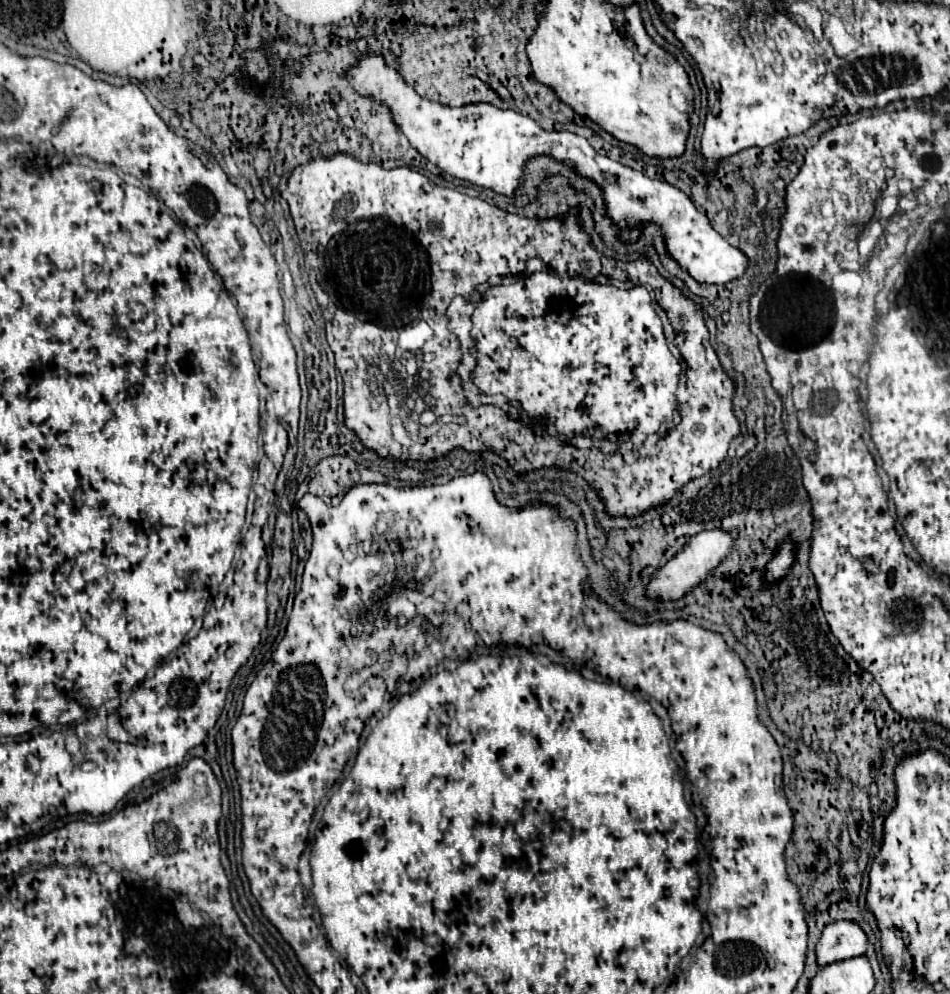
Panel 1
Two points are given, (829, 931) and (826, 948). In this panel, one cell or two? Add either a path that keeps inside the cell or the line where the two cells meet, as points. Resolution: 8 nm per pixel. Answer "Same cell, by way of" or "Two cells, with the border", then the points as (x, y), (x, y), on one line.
Same cell, by way of (829, 940)

